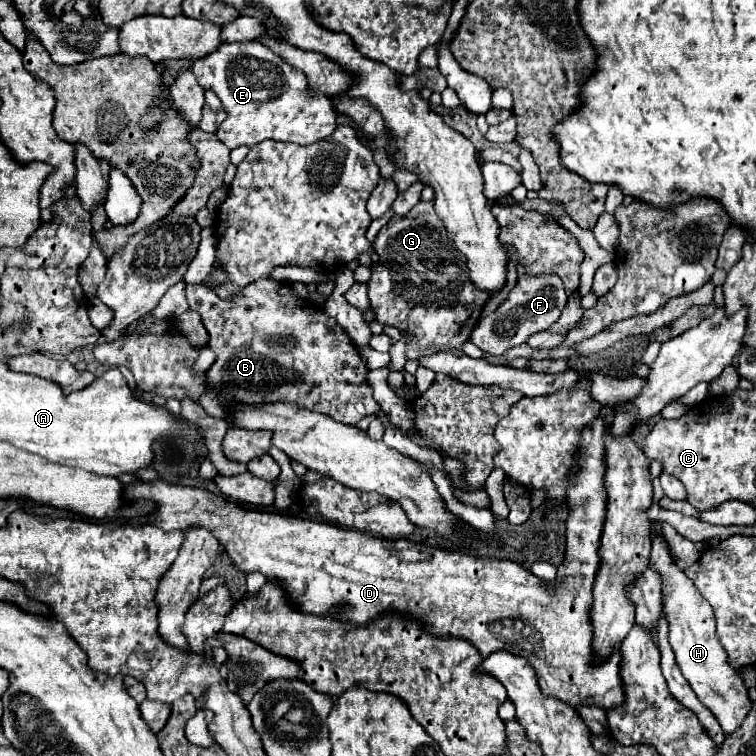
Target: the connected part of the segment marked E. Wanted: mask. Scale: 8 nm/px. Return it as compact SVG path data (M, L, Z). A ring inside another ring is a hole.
M260 41L246 43L222 43L210 55L192 63L192 73L204 89L212 89L226 111L226 119L218 127L216 135L234 149L240 145L256 145L260 141L290 141L296 145L312 145L326 139L336 129L334 111L326 95L310 99L306 95L306 79L300 71L294 71L288 63L282 63Z

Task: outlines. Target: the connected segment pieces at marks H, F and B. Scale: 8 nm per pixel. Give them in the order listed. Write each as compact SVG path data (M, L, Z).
M652 535L650 567L654 567L662 575L662 581L664 581L662 601L664 601L664 613L670 625L670 645L674 649L682 675L690 683L700 703L704 703L714 713L724 733L730 733L736 727L740 727L752 703L748 697L748 689L744 687L738 671L730 667L726 659L726 651L716 639L716 623L714 623L712 607L706 603L706 599L702 599L700 591L686 577L686 573L674 565L672 555L662 547L662 543L658 543L654 535Z
M548 273L548 275L522 275L516 283L516 287L510 291L508 299L489 316L480 318L472 333L472 341L482 351L500 355L510 347L522 345L528 341L530 335L548 329L556 319L560 317L562 307L566 305L566 289L564 283L558 275Z
M258 279L230 299L218 297L208 285L186 285L186 299L190 309L200 313L204 327L208 329L208 347L216 353L214 365L206 371L206 391L200 395L204 411L218 419L228 419L236 405L260 405L260 403L294 403L302 409L330 415L334 421L356 425L366 415L376 415L385 428L382 440L388 447L398 450L417 461L433 465L444 474L454 497L464 505L476 509L490 509L492 501L486 491L464 493L452 487L450 475L445 470L438 452L422 448L393 426L382 411L380 403L366 387L366 365L360 359L352 339L328 317L318 305L314 307L306 299L292 295L288 283L274 279Z

